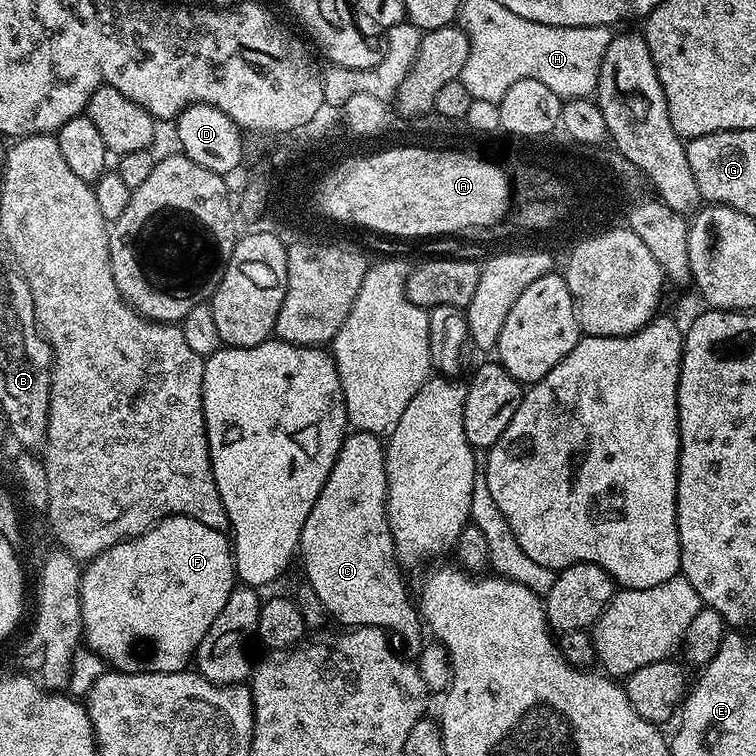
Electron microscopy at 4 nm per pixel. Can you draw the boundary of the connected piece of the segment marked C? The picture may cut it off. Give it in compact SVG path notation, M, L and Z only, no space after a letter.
M355 430L345 435L338 458L318 494L318 502L314 502L314 510L310 510L306 526L302 526L298 556L304 559L303 579L314 588L327 615L340 623L337 625L382 628L409 657L420 655L422 617L413 597L412 600L408 597L408 588L400 573L402 565L396 559L394 538L388 525L388 462L386 444L381 437Z

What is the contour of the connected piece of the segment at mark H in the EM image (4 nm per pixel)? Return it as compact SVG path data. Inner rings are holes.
M526 18L516 24L500 24L500 36L488 36L476 44L476 52L466 58L468 84L474 100L499 101L514 82L534 78L546 82L554 94L564 100L583 100L596 90L602 58L610 46L614 32L602 26L546 26Z

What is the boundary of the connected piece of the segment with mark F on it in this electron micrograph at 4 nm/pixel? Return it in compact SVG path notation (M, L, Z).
M165 516L157 524L145 527L139 536L133 536L120 544L110 546L102 554L83 565L80 574L80 605L82 606L83 639L88 640L87 647L99 654L105 665L122 672L182 672L193 663L202 638L206 638L206 630L214 626L214 618L218 618L218 610L226 606L226 598L230 598L233 588L237 587L238 577L234 563L234 548L229 537L221 529L211 528L189 516Z

